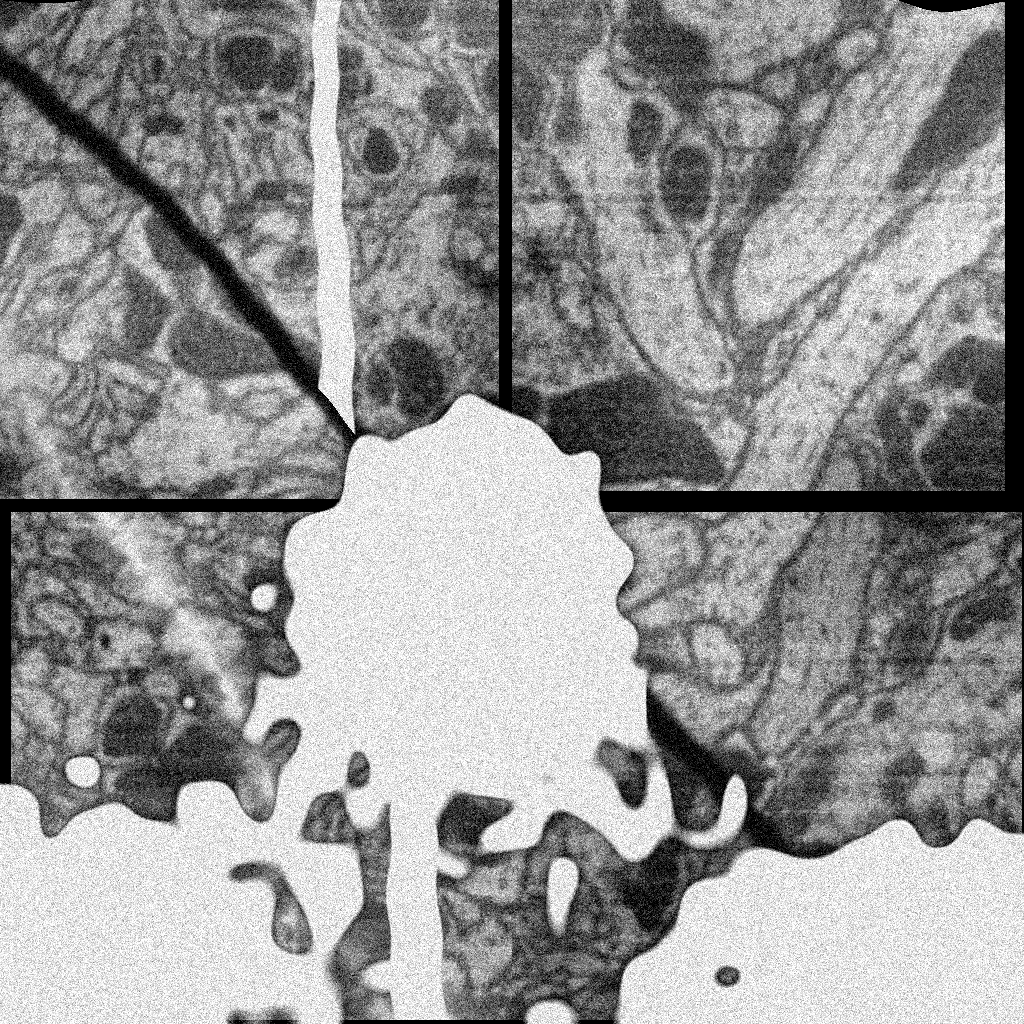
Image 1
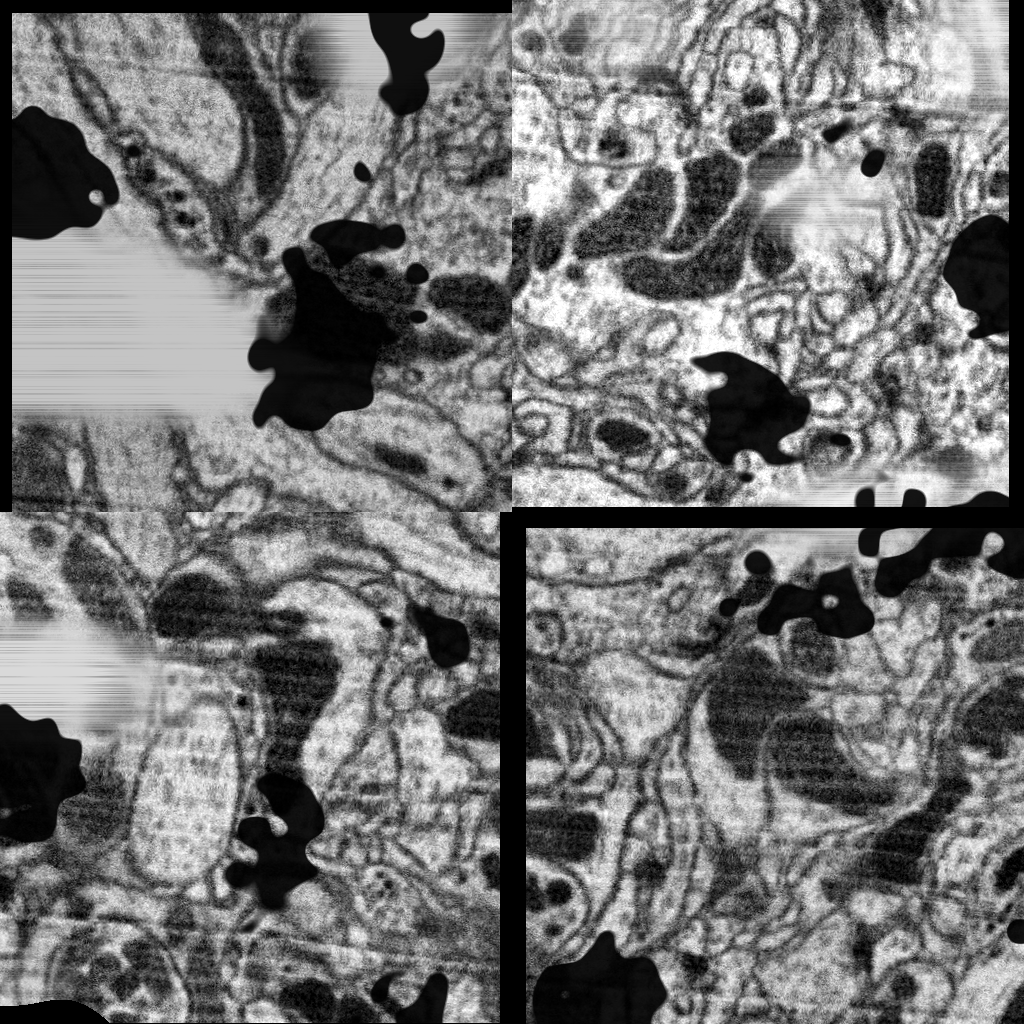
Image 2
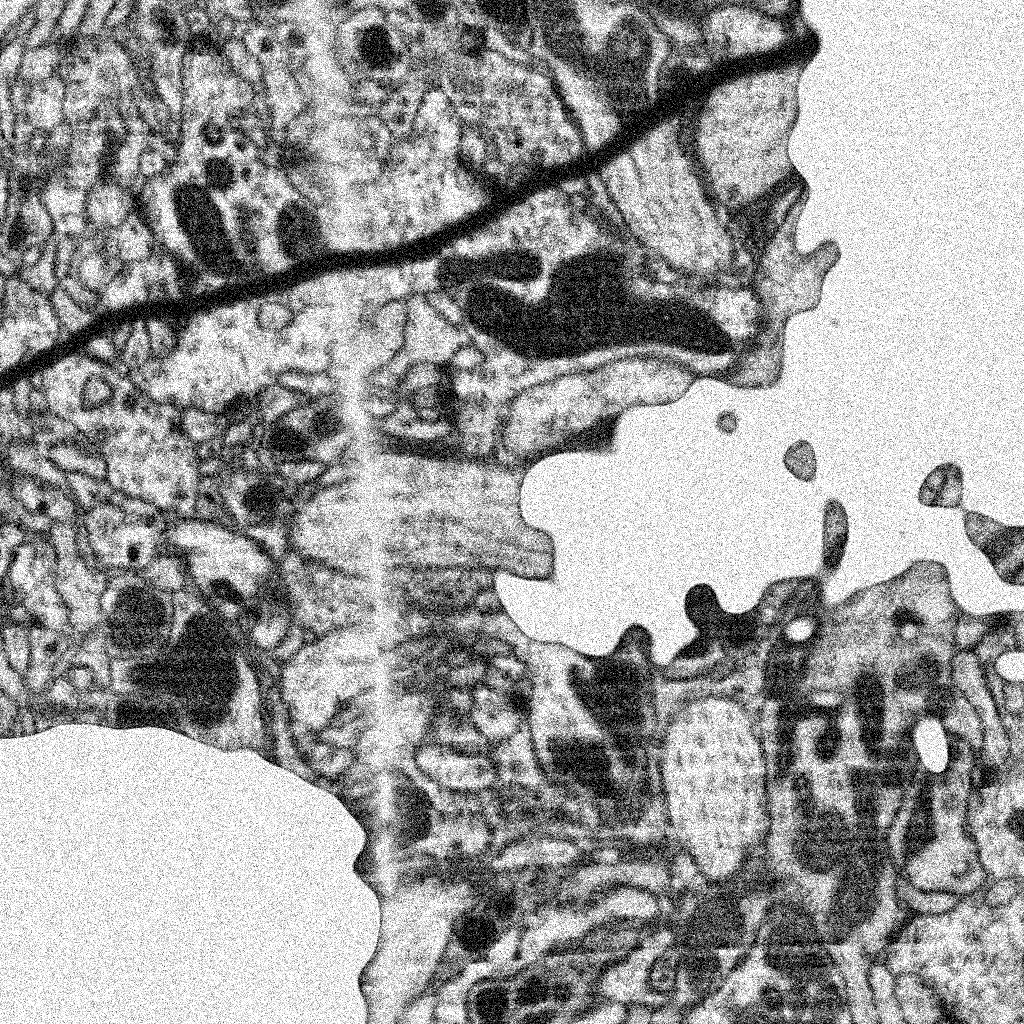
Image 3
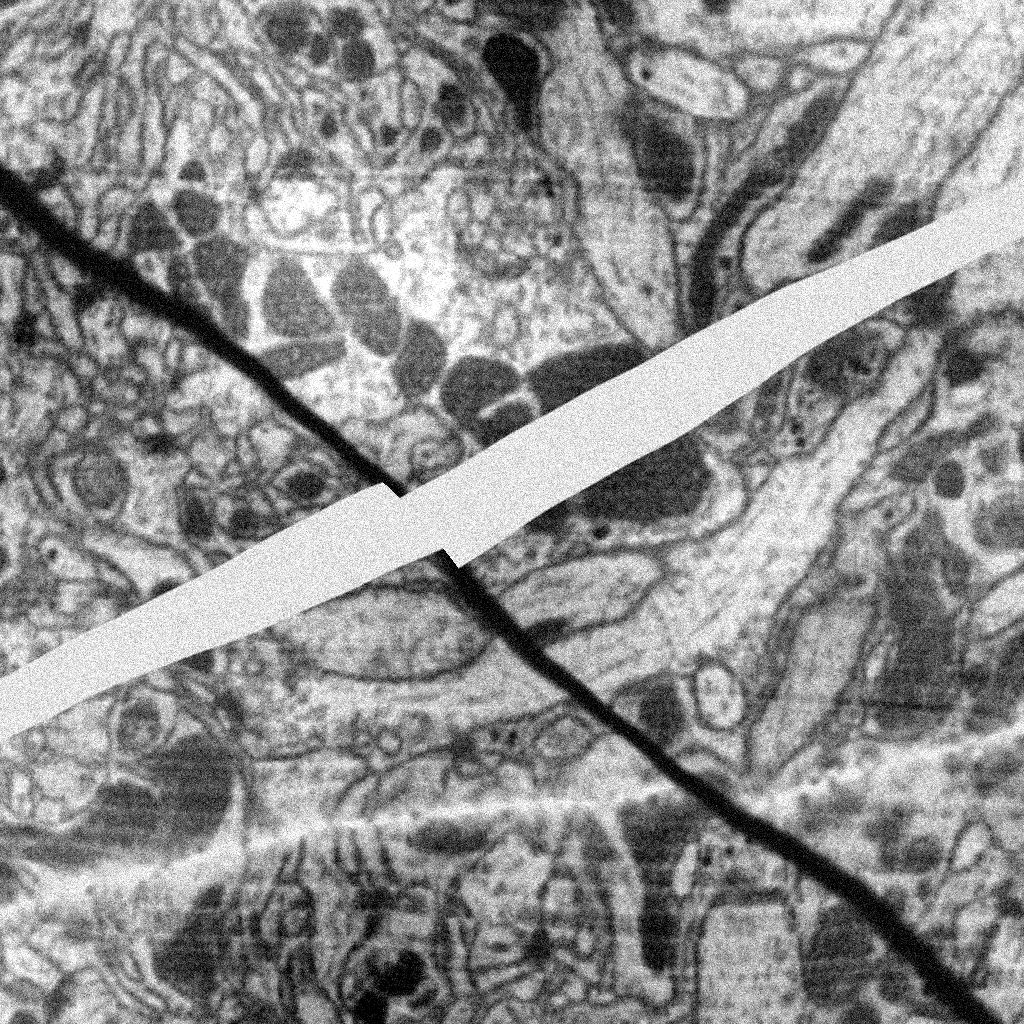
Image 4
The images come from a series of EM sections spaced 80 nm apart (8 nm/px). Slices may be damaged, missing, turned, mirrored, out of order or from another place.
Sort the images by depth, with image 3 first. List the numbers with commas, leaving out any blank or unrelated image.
3, 1, 2, 4

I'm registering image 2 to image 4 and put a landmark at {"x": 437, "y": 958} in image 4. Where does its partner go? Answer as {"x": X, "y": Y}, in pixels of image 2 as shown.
{"x": 475, "y": 848}

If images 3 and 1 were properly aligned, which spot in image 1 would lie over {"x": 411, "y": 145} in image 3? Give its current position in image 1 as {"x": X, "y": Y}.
{"x": 401, "y": 248}

